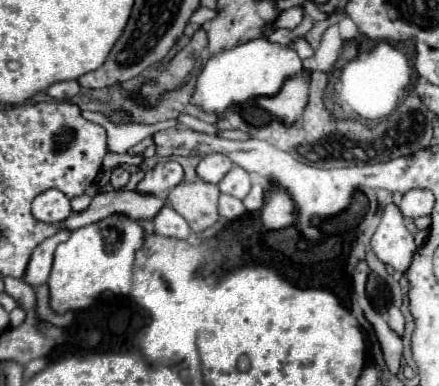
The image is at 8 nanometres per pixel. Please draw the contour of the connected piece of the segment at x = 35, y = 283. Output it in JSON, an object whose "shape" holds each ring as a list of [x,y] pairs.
{"shape":[[[59,229],[53,237],[47,237],[43,243],[39,243],[31,255],[31,261],[25,269],[25,275],[23,275],[23,281],[29,283],[31,287],[39,287],[43,285],[47,279],[49,279],[49,271],[51,271],[51,265],[53,265],[53,253],[55,253],[55,247],[63,241],[67,241],[71,235],[69,229]]]}

